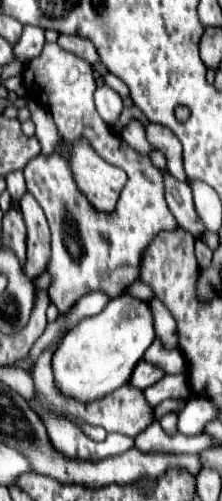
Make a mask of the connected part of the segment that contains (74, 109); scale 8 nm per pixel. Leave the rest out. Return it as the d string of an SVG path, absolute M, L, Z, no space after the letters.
M47 43L43 47L43 53L27 63L23 81L27 95L35 101L41 101L41 105L51 111L59 135L67 143L77 137L89 139L95 151L105 161L121 167L129 175L127 187L123 187L121 191L117 209L113 213L101 213L93 209L79 193L73 183L71 169L59 153L55 153L53 157L35 157L23 171L27 191L39 201L51 227L53 253L47 271L53 277L53 285L49 289L49 297L59 315L63 315L87 293L101 291L109 299L125 293L135 281L139 281L141 257L151 245L153 237L157 237L159 231L173 231L179 225L177 221L173 221L173 215L165 205L163 173L151 163L149 157L139 155L121 137L113 135L111 127L99 117L93 103L97 85L93 79L93 69L87 61L63 51L57 43Z

